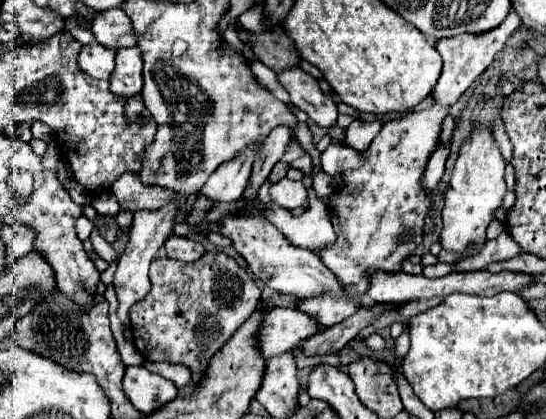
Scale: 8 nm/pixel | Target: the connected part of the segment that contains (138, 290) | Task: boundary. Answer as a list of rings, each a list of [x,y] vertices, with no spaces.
[[[174,205],[162,207],[158,211],[134,211],[134,221],[130,225],[130,233],[128,233],[128,245],[118,261],[118,269],[114,275],[114,289],[116,289],[116,297],[118,297],[118,309],[116,315],[120,319],[120,323],[126,327],[130,325],[128,313],[130,309],[142,301],[146,297],[146,293],[150,291],[150,279],[148,279],[148,267],[156,255],[156,251],[164,245],[164,241],[172,235],[172,225],[174,225],[174,217],[176,217],[176,209]]]

